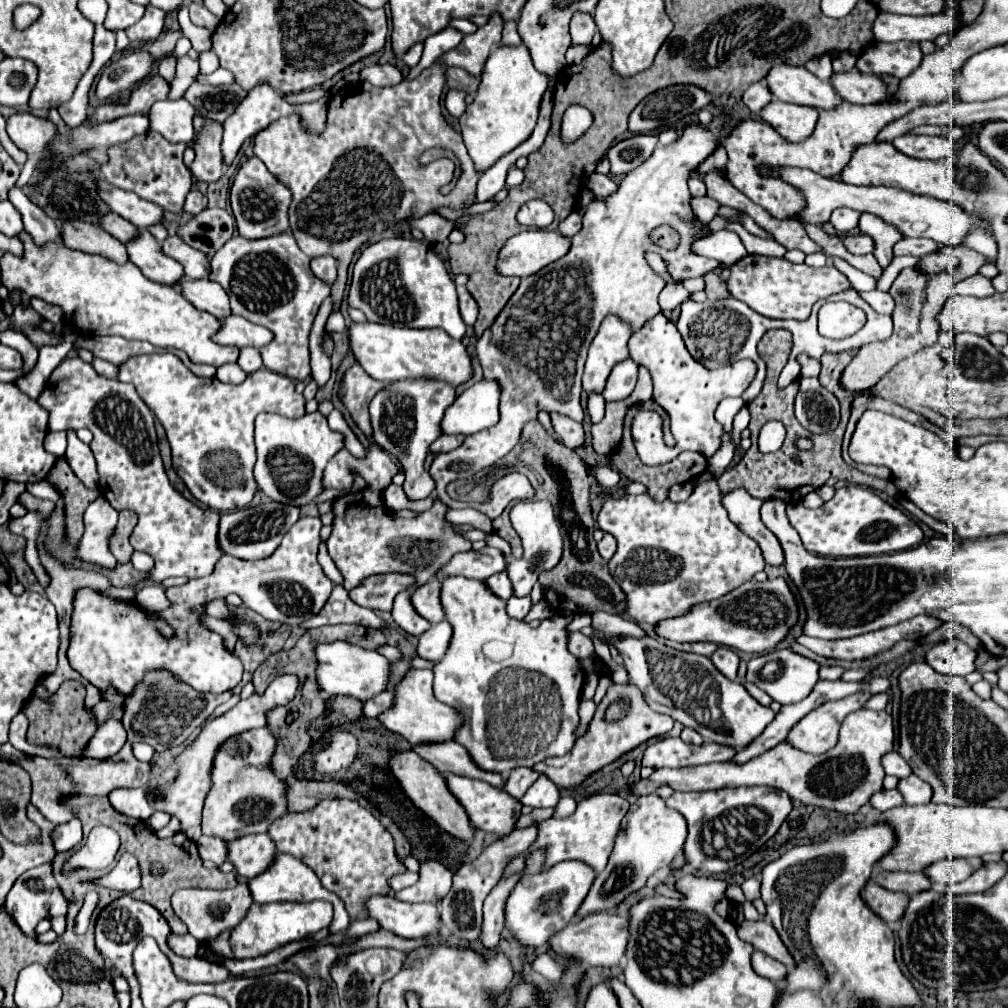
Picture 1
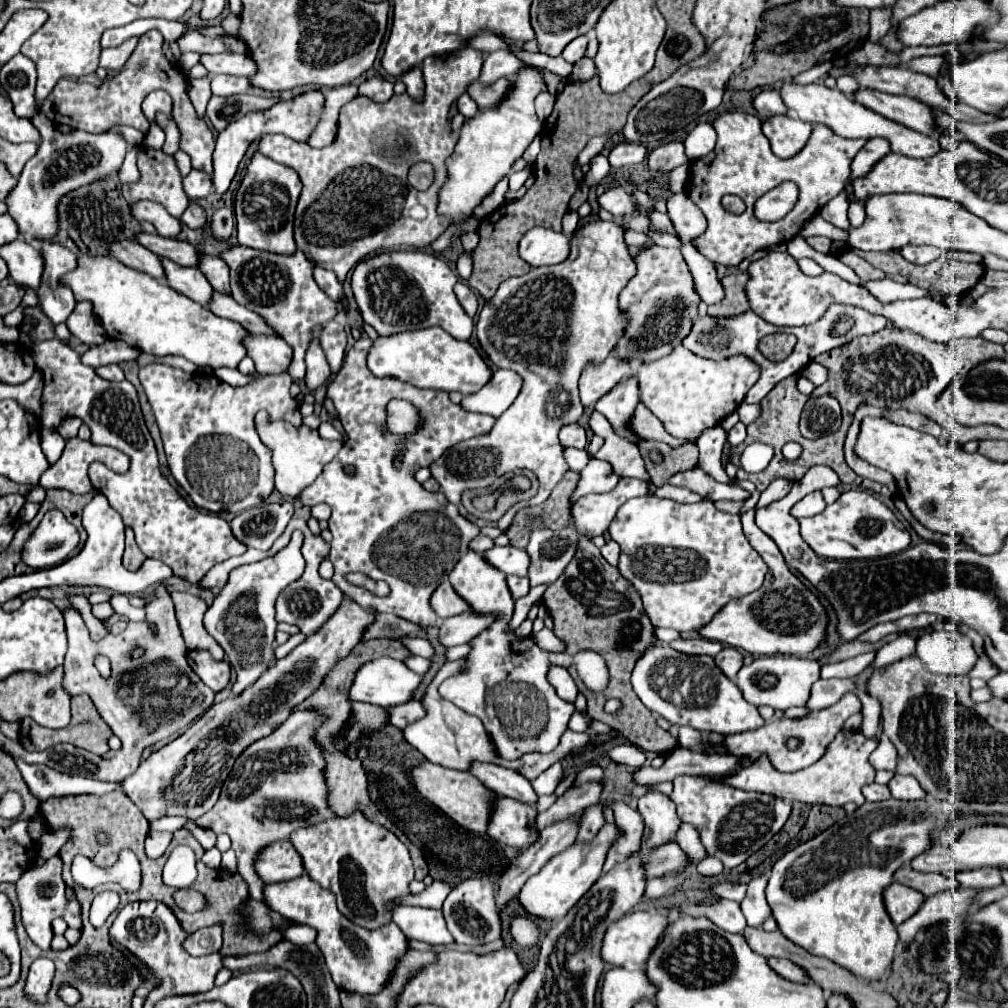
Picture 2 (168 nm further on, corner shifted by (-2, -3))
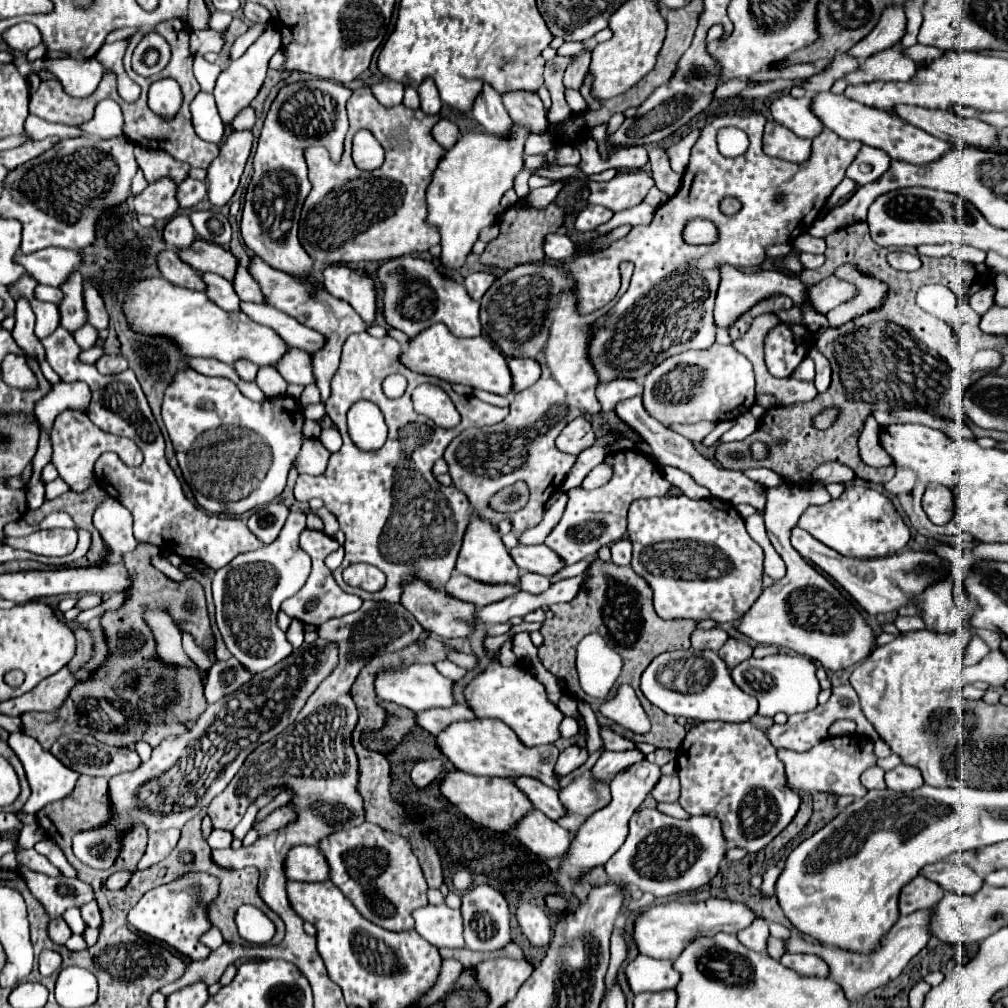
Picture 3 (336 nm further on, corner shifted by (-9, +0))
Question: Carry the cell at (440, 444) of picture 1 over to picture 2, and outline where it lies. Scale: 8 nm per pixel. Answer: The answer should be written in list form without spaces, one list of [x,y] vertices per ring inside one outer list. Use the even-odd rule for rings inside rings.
[[[368,337],[358,339],[354,343],[354,347],[348,351],[342,369],[338,371],[334,381],[328,385],[326,397],[332,399],[332,403],[338,411],[338,417],[340,417],[340,421],[348,433],[348,439],[342,445],[342,449],[338,451],[338,455],[324,467],[320,477],[308,489],[304,489],[304,493],[298,497],[298,501],[304,505],[326,503],[332,509],[332,515],[328,519],[330,533],[332,533],[328,559],[332,561],[332,565],[336,563],[332,581],[338,585],[338,589],[344,595],[350,595],[362,607],[374,607],[376,611],[398,615],[410,623],[418,623],[424,629],[426,627],[438,627],[440,619],[428,603],[430,595],[438,587],[438,583],[442,583],[444,577],[448,577],[448,573],[454,569],[458,559],[462,559],[462,555],[466,555],[470,541],[480,533],[480,529],[474,523],[470,523],[466,517],[462,517],[458,513],[458,509],[446,501],[444,493],[428,493],[422,485],[418,485],[414,481],[414,473],[420,467],[428,467],[446,449],[454,447],[456,443],[488,433],[494,425],[494,419],[490,415],[464,411],[460,405],[454,405],[448,399],[446,391],[418,389],[418,387],[414,387],[410,383],[402,383],[398,379],[374,377],[370,373],[370,369],[366,367],[366,353],[368,353],[370,345],[372,345],[372,341]],[[394,397],[408,399],[420,409],[420,415],[424,419],[424,427],[416,435],[406,437],[406,439],[402,439],[402,437],[398,439],[396,435],[390,435],[386,431],[384,409],[386,409],[386,403]],[[344,465],[356,467],[354,477],[344,473]],[[354,571],[364,573],[370,579],[386,581],[390,585],[392,593],[388,597],[378,599],[376,595],[372,595],[364,587],[354,587],[354,583],[350,583],[346,579],[346,575],[354,573]]]

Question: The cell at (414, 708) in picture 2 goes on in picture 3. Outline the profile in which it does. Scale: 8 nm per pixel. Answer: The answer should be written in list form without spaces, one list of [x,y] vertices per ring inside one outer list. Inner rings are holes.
[[[453,706],[453,708],[431,708],[427,712],[417,714],[417,724],[431,734],[443,732],[449,724],[459,722],[459,720],[475,720],[477,716],[473,714],[471,708],[465,706]]]

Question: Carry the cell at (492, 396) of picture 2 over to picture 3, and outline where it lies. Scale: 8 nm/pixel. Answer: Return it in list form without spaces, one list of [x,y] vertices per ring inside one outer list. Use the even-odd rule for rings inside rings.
[[[509,358],[509,368],[513,374],[515,392],[533,386],[541,376],[541,366],[533,358]]]

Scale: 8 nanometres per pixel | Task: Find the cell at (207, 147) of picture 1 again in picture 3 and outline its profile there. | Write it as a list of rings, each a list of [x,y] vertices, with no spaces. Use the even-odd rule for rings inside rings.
[[[187,178],[177,186],[177,200],[179,208],[193,208],[207,196],[207,184]]]

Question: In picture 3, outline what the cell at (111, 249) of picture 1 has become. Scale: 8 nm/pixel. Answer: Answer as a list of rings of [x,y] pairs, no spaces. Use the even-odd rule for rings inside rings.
[[[175,250],[161,252],[157,262],[159,262],[159,270],[161,270],[163,278],[167,278],[169,282],[183,286],[183,288],[199,290],[199,292],[205,290],[205,282],[201,280],[201,274],[197,270],[193,270],[189,264],[185,264],[183,260],[179,260]]]

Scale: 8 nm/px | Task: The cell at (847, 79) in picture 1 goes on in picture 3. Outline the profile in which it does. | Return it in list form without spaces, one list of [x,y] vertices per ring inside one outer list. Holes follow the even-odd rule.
[[[899,106],[897,116],[951,144],[959,142],[965,146],[991,148],[997,142],[997,128],[985,124],[979,118],[963,120],[951,110],[925,110],[913,106]]]

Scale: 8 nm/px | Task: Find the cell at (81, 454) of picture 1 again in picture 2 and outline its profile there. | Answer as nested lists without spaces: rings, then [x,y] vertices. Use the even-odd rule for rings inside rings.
[[[70,417],[70,419],[64,419],[64,421],[60,423],[60,427],[58,427],[58,433],[60,433],[64,439],[72,439],[72,437],[78,435],[80,425],[82,425],[80,419],[72,419],[72,417]]]

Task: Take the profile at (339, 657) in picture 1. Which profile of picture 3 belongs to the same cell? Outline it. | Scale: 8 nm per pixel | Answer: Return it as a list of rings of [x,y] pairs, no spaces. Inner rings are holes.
[[[413,664],[403,672],[379,672],[377,694],[381,700],[395,702],[413,712],[425,712],[429,708],[451,708],[455,704],[453,680],[441,676],[433,664]]]

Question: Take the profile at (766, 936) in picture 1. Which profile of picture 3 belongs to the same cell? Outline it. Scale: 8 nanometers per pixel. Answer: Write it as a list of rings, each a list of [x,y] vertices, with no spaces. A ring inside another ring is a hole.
[[[769,938],[769,946],[767,946],[767,954],[775,960],[779,960],[785,954],[785,942],[777,940],[777,938]]]

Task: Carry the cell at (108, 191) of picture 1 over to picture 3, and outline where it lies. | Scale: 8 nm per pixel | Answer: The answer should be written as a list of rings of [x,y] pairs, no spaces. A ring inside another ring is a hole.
[[[175,216],[173,220],[167,222],[163,236],[165,236],[165,242],[169,244],[169,248],[179,252],[179,250],[191,248],[191,244],[195,242],[195,228],[193,228],[189,216]]]

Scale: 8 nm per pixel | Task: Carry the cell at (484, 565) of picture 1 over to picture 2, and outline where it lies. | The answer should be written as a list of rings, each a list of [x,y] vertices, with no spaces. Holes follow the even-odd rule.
[[[492,547],[484,553],[484,559],[504,575],[518,575],[524,577],[530,565],[530,559],[526,551],[514,549],[514,547]]]

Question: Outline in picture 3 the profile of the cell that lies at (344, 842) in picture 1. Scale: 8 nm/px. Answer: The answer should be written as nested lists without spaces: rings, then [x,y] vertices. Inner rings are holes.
[[[365,822],[357,828],[327,836],[321,840],[319,850],[329,862],[331,882],[353,902],[363,918],[389,932],[413,930],[411,912],[427,904],[427,882],[403,836]]]

